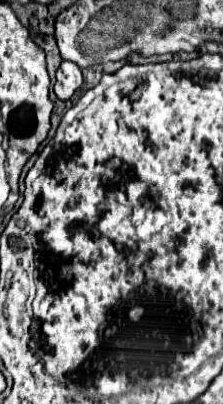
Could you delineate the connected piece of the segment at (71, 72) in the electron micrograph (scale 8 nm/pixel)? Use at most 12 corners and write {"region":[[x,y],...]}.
{"region":[[71,61],[57,69],[53,89],[67,101],[83,83],[81,69]]}

